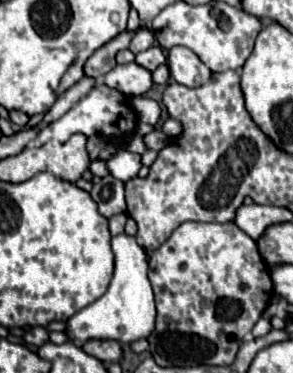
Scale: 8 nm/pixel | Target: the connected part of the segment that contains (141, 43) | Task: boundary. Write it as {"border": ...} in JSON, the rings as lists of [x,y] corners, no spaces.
{"border":[[[138,28],[136,32],[134,32],[134,38],[132,38],[132,42],[130,42],[130,50],[134,52],[134,54],[138,54],[138,52],[142,52],[142,50],[146,50],[146,48],[150,48],[154,44],[154,32],[150,32],[148,28]]]}

